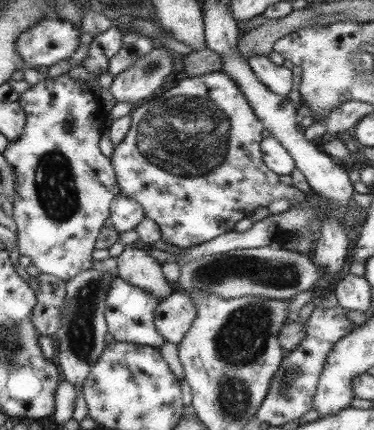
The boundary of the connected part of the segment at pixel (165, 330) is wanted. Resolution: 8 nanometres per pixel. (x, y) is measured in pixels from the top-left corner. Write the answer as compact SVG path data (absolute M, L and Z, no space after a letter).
M176 290L159 301L153 311L153 328L169 343L179 343L185 332L191 327L195 317L195 308L185 294Z

